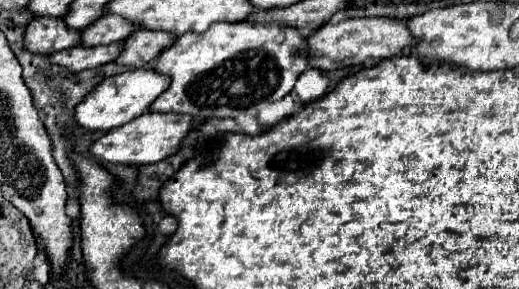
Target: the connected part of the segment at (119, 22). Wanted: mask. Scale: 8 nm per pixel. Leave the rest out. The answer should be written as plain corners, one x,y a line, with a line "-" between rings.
102,16
96,22
92,22
90,26
86,26
80,32
80,42
84,46
94,46
94,44
112,44
112,42
120,42
124,40
124,36
128,36
128,32
134,32
138,28
132,28
128,24
128,20
120,18
120,16

